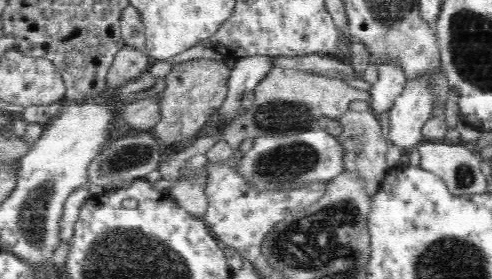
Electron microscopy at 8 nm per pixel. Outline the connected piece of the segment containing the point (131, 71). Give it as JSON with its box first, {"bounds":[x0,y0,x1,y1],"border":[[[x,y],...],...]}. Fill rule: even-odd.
{"bounds":[106,46,153,87],"border":[[[123,46],[113,57],[111,69],[106,75],[107,87],[121,87],[143,75],[153,60],[136,47]]]}

